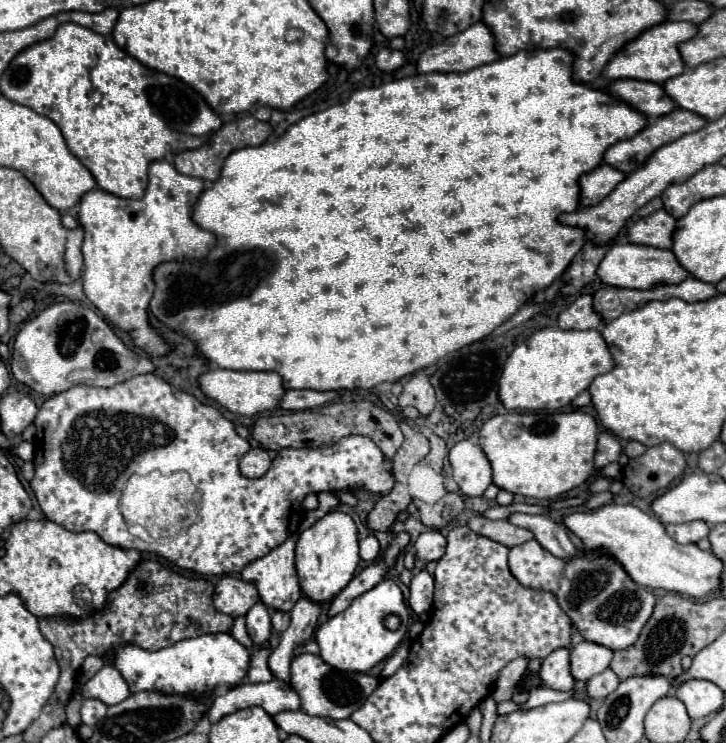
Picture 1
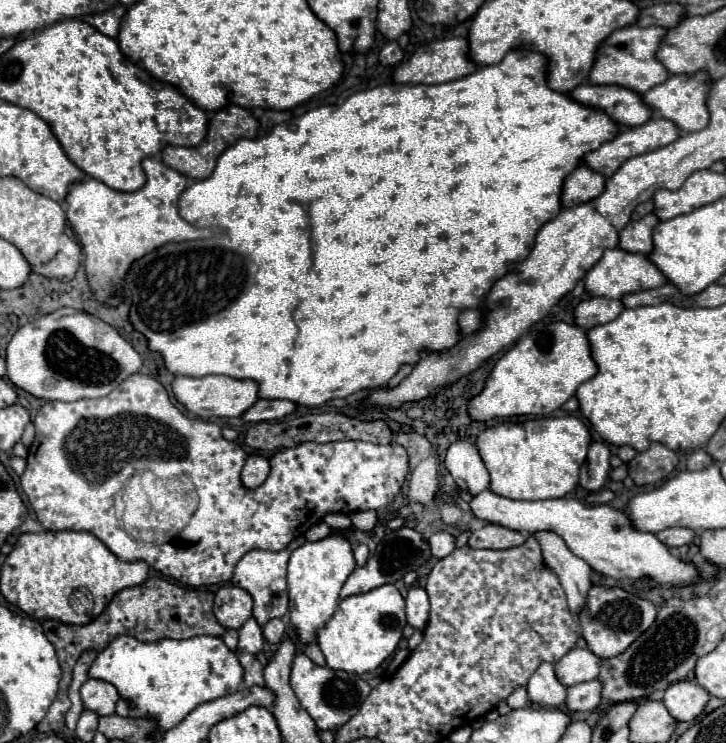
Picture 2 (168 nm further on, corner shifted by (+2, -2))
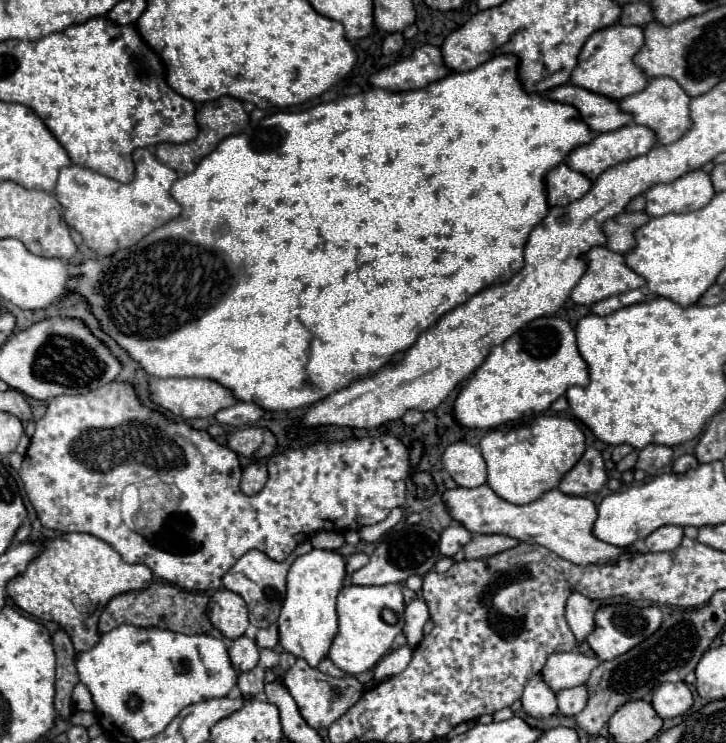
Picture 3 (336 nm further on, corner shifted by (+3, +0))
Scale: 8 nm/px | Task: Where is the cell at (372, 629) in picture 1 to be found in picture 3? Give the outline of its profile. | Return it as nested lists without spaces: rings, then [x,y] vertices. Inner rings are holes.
[[[345,585],[337,597],[337,613],[339,613],[339,633],[333,639],[329,649],[329,659],[345,673],[357,675],[373,669],[383,655],[391,649],[393,639],[403,629],[403,611],[405,601],[401,593],[401,585],[381,585],[381,587],[365,587],[365,585]]]

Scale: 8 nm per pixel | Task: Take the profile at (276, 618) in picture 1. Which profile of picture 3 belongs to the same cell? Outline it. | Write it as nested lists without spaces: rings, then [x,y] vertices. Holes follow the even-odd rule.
[[[271,625],[271,627],[265,627],[265,629],[259,629],[257,635],[255,635],[255,643],[257,643],[257,647],[273,649],[273,647],[279,643],[279,631],[277,631],[277,625]]]

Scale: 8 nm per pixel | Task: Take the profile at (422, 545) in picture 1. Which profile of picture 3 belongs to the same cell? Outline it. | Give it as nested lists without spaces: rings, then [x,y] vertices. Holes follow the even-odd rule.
[[[457,525],[457,527],[449,527],[441,533],[441,543],[439,543],[439,551],[441,555],[445,557],[453,557],[463,545],[467,545],[471,541],[471,533],[463,527],[463,525]]]

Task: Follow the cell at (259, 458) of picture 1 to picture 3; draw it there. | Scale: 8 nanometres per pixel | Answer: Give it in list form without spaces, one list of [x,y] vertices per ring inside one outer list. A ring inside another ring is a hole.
[[[251,463],[243,469],[241,477],[241,491],[245,495],[255,495],[267,483],[267,465],[265,463]]]

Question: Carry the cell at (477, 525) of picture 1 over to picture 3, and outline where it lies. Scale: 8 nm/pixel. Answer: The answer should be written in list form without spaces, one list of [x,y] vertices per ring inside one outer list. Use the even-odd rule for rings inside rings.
[[[475,535],[459,555],[453,557],[453,561],[459,559],[485,559],[491,555],[497,555],[501,551],[507,551],[511,547],[517,547],[519,541],[505,537],[505,535]]]

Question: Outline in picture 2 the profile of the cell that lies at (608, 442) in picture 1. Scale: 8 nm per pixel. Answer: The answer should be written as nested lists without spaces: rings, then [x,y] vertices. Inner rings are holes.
[[[598,441],[590,445],[586,463],[580,469],[580,485],[586,491],[598,491],[610,473],[610,449],[606,443]]]

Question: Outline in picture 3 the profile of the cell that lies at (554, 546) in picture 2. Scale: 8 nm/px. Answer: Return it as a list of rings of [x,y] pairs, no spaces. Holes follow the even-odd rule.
[[[571,593],[567,601],[567,621],[577,639],[577,645],[581,645],[587,639],[587,635],[595,629],[597,609],[599,609],[597,601],[591,601],[579,593]]]

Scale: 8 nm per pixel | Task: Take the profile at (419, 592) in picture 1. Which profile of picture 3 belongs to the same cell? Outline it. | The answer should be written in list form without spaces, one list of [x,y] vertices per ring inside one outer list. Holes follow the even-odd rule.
[[[413,599],[405,609],[405,627],[403,633],[407,637],[407,647],[415,649],[423,641],[423,625],[429,619],[429,611],[425,601]]]

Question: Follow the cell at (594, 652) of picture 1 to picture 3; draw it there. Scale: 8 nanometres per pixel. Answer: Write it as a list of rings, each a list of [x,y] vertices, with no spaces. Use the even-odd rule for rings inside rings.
[[[579,651],[551,653],[541,669],[543,681],[557,693],[561,689],[571,689],[585,685],[589,673],[599,665],[599,659],[585,657]]]

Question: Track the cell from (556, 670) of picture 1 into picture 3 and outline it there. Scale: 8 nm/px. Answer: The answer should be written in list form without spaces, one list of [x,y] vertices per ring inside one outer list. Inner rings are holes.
[[[535,675],[529,679],[529,683],[525,685],[521,703],[523,703],[523,711],[537,719],[545,719],[557,711],[555,693],[547,687],[541,675]]]

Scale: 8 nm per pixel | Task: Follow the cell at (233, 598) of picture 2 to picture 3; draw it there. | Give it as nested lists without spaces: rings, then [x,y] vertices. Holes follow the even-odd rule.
[[[219,589],[211,595],[211,601],[207,605],[207,615],[213,627],[219,629],[227,639],[241,637],[249,625],[247,605],[243,597],[227,589]]]

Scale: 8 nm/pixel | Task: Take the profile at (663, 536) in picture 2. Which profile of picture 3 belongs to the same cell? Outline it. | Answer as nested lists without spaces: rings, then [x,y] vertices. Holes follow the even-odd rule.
[[[665,525],[659,527],[657,531],[653,531],[647,539],[645,539],[645,547],[649,551],[661,553],[661,551],[673,551],[675,547],[679,547],[683,539],[683,529],[677,525]]]

